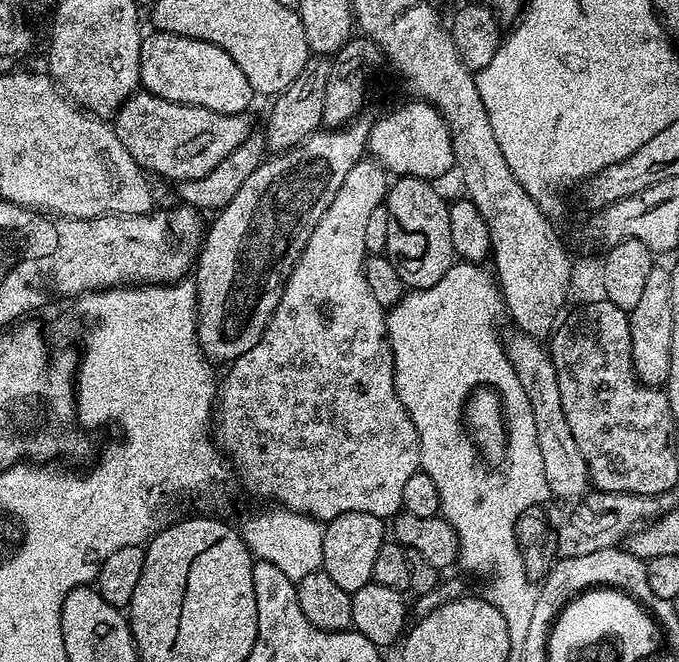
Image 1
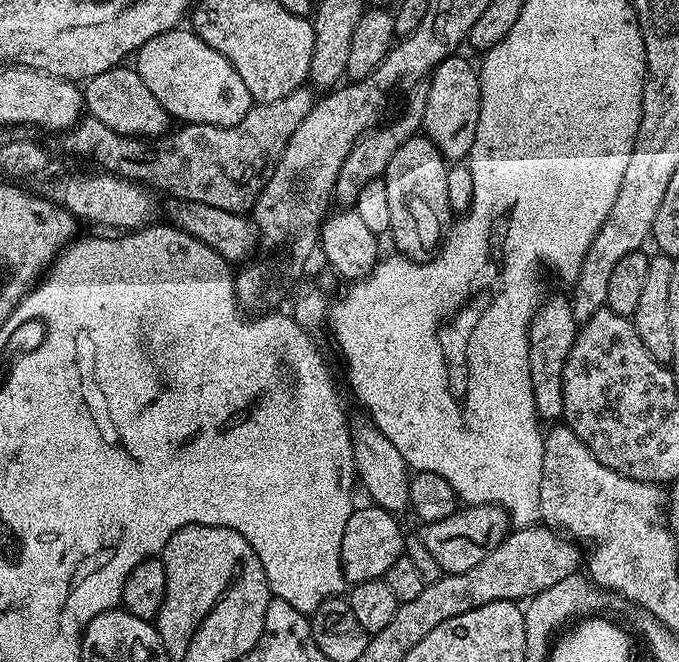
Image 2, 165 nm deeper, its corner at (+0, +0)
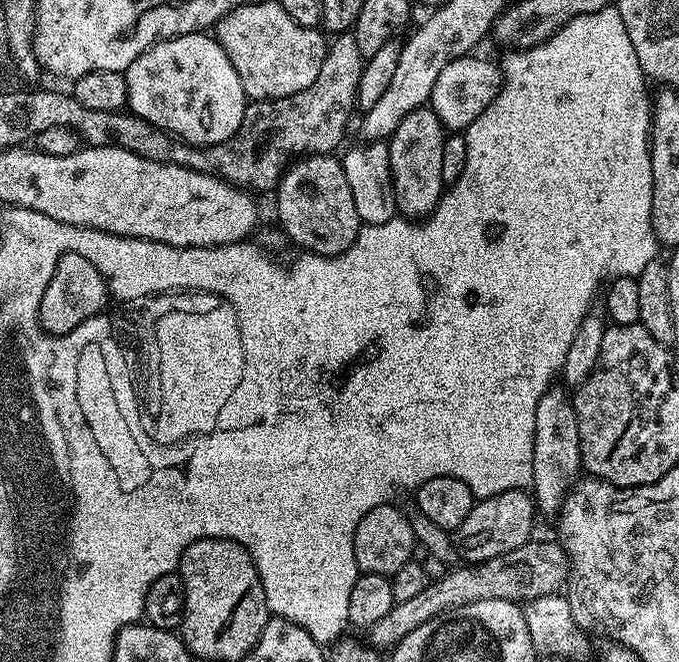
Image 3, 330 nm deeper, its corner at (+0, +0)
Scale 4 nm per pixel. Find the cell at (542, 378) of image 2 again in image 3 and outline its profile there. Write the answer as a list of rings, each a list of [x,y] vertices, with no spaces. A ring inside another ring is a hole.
[[[559,387],[548,388],[546,394],[536,400],[538,410],[534,410],[534,470],[530,492],[537,509],[543,515],[545,512],[552,517],[559,513],[564,499],[568,496],[568,489],[576,483],[582,472],[576,406],[569,393]]]

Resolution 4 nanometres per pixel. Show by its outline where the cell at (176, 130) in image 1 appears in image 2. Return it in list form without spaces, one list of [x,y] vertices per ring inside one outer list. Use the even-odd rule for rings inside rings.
[[[117,66],[90,78],[82,88],[82,104],[87,115],[98,118],[98,122],[110,126],[120,136],[162,136],[170,128],[170,117],[166,109],[150,94],[146,82],[142,82],[135,67]]]

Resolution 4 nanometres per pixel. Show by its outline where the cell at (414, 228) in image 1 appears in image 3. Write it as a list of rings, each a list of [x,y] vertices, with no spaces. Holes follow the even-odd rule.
[[[431,106],[410,110],[410,114],[398,122],[398,130],[387,137],[396,210],[401,217],[414,221],[427,218],[444,195],[446,185],[442,178],[442,146],[445,139],[444,123]]]

